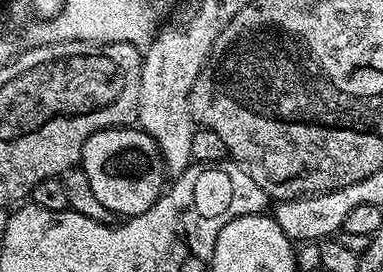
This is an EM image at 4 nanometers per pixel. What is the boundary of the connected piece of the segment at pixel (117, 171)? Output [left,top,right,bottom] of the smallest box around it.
[80,127,168,219]

